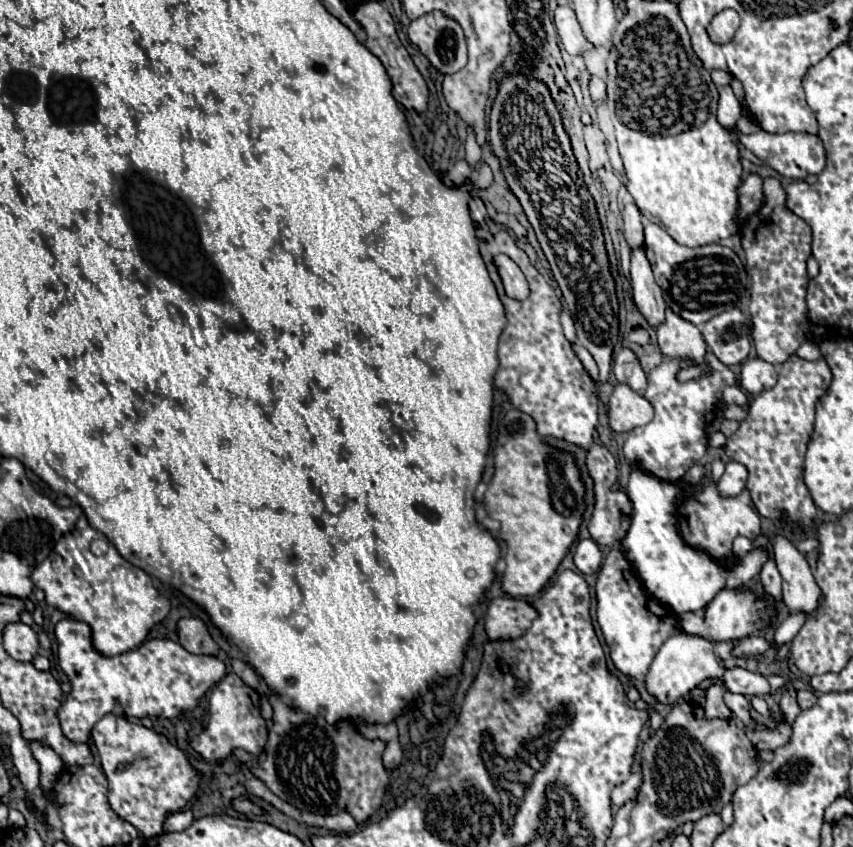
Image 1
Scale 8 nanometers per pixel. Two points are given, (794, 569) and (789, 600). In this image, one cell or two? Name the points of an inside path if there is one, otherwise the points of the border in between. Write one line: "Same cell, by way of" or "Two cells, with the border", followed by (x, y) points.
Same cell, by way of (795, 585)

